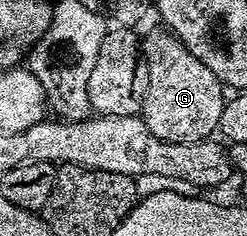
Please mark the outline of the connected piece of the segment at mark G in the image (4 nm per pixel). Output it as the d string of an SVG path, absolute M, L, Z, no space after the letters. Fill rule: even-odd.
M151 33L142 38L143 58L149 71L149 87L143 100L142 119L157 135L171 143L208 140L218 130L225 100L223 82L175 38L174 33Z

